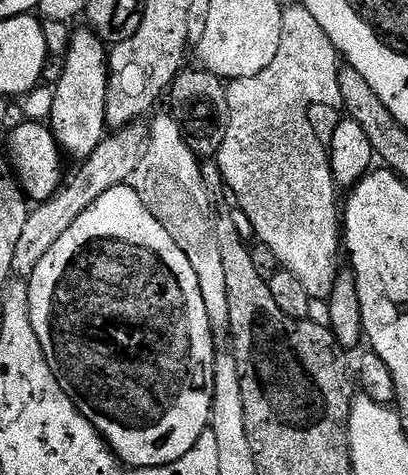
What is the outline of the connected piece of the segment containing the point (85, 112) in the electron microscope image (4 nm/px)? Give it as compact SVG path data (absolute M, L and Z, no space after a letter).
M78 29L71 32L72 39L69 42L69 49L64 57L65 71L62 73L62 81L55 84L55 95L53 97L53 111L50 116L52 135L56 138L61 150L68 156L73 155L76 161L83 161L98 149L98 145L106 138L106 93L108 92L108 57L109 52L106 45L95 35L91 29Z

